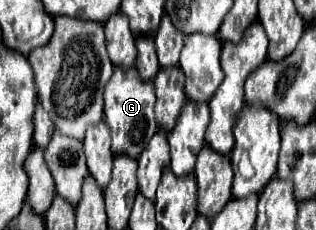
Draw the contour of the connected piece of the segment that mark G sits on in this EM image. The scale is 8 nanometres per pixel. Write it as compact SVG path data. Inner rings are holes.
M114 67L112 79L104 93L104 121L112 129L112 153L128 155L138 159L142 149L148 145L148 139L158 131L154 117L154 83L140 79L136 67L122 69Z

